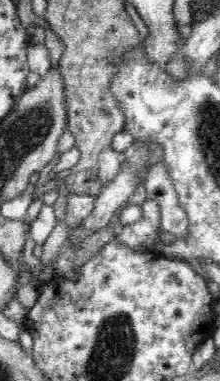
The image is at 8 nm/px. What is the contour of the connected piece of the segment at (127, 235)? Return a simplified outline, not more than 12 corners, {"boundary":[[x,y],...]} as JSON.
{"boundary":[[147,197],[143,216],[116,242],[133,252],[154,251],[161,230],[159,203]]}

